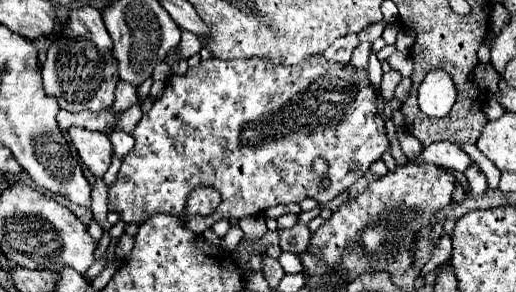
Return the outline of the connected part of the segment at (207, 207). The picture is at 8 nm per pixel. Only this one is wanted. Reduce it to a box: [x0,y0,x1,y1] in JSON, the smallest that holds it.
[186,187,221,216]

